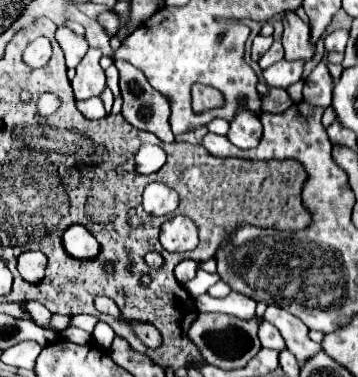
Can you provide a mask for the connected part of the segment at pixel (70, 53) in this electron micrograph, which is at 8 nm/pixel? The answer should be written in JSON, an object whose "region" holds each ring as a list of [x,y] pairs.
{"region":[[[58,27],[56,41],[60,43],[64,55],[66,55],[66,67],[76,67],[80,59],[86,55],[86,39],[72,33],[68,27]]]}

